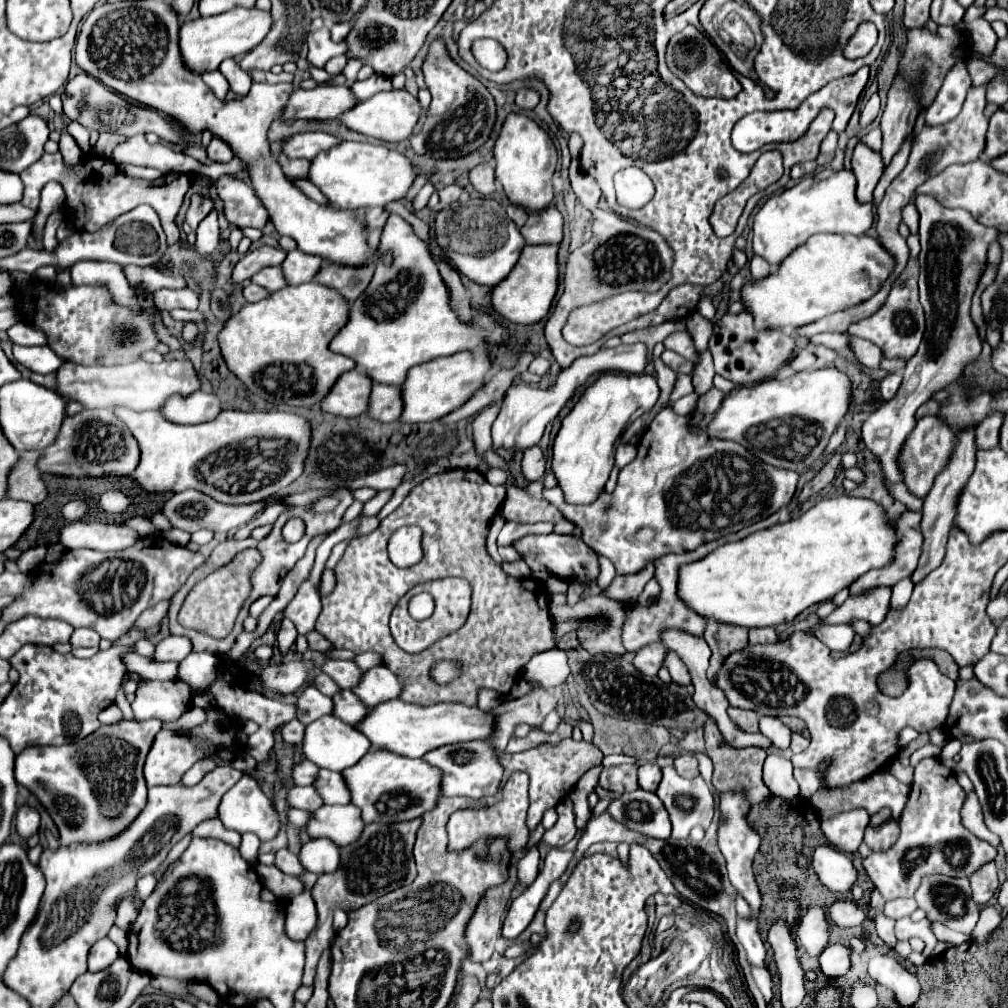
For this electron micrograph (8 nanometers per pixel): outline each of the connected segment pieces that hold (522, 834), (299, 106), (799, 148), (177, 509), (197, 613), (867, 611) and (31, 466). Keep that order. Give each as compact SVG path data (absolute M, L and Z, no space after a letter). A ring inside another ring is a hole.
M524 772L512 773L512 777L508 779L508 783L504 785L504 797L500 803L492 805L492 807L486 807L486 809L462 809L462 811L456 811L452 817L450 817L447 823L447 832L449 836L449 849L450 851L460 851L467 849L478 840L480 837L488 836L491 839L498 837L506 837L510 839L510 849L512 851L518 851L522 849L526 843L528 843L528 829L526 829L527 810L529 807L529 777Z
M320 85L316 89L294 89L280 119L336 119L358 105L348 85Z
M824 109L814 125L808 129L808 133L804 137L800 137L798 141L792 141L792 143L778 143L778 145L770 145L768 149L776 149L782 153L784 157L784 165L786 167L792 167L796 163L802 163L802 161L810 161L810 159L816 159L818 157L818 147L822 143L822 139L828 135L828 131L832 129L832 119L834 119L834 111L830 109Z
M188 489L188 491L176 493L172 499L168 499L162 513L170 519L170 523L174 527L184 529L188 533L194 533L198 529L210 529L214 533L228 533L228 531L234 531L234 529L246 525L264 507L266 507L266 501L256 501L256 503L246 503L246 505L226 505L220 501L214 501L206 493L200 493L196 489Z
M246 549L242 553L238 553L234 557L234 561L230 561L230 565L224 565L222 569L216 569L214 573L210 573L206 579L202 579L186 597L182 611L178 615L180 625L184 625L186 629L196 629L200 633L206 633L208 637L214 639L224 639L230 635L236 615L242 609L244 601L248 599L252 581L250 581L250 573L254 573L254 569L260 565L260 555L256 549ZM232 605L232 607L230 607ZM224 607L228 609L224 613Z
M880 587L864 597L850 597L844 605L840 605L832 615L822 619L822 625L826 623L850 623L854 619L864 619L872 625L880 625L886 619L886 613L890 609L890 589Z
M24 451L22 459L16 463L16 467L10 471L10 499L22 499L30 501L34 505L42 503L48 495L48 489L42 481L42 471L38 469L38 459L42 457L42 451Z

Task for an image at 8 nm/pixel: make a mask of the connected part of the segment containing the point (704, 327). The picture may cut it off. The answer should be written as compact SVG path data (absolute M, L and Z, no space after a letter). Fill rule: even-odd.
M692 313L686 319L686 331L690 333L696 351L704 351L708 347L708 339L712 335L712 321L704 319L700 313Z

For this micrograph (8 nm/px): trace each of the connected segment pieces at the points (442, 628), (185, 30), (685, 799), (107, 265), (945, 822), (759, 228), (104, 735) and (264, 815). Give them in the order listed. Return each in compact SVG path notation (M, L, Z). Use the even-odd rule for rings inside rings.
M444 577L444 579L438 579L438 581L430 581L430 583L422 583L422 585L414 585L400 601L398 605L394 607L392 615L390 615L390 631L392 631L392 637L396 641L398 647L402 647L404 651L408 653L422 653L424 649L428 649L430 645L434 645L438 639L458 631L464 623L466 623L466 617L470 613L470 597L472 597L472 589L466 581L462 581L460 577ZM422 591L440 591L440 595L436 593L434 595L434 601L436 601L436 609L432 613L432 617L424 619L424 621L416 621L410 617L408 613L408 601L412 595L416 593L422 593Z
M236 7L214 17L204 17L204 19L200 17L196 21L186 21L180 27L180 49L182 49L184 63L196 73L214 71L224 59L246 55L248 51L252 51L256 45L264 41L270 29L272 29L270 11L262 11L258 7L252 9Z
M664 767L662 771L664 771L664 777L662 777L662 783L658 785L656 795L662 799L664 807L670 813L672 837L674 839L686 839L694 825L700 825L700 827L708 829L710 821L714 817L714 797L710 793L708 785L704 783L704 779L700 775L694 777L694 779L684 779L676 773L674 767Z
M78 261L72 265L74 285L102 285L110 293L114 305L128 305L134 309L136 291L124 279L118 263L110 261Z
M922 759L916 765L906 807L898 817L900 839L892 849L870 853L862 859L868 877L886 901L912 897L926 875L970 877L996 857L996 849L990 843L978 839L960 823L962 801L964 791L956 781L956 773L940 759Z
M822 169L780 195L772 195L760 207L752 225L754 253L764 257L772 267L778 267L782 259L786 259L798 245L806 243L806 239L814 233L864 235L874 223L872 209L872 203L858 203L856 177L852 171Z
M124 719L116 725L102 725L98 731L94 731L82 741L62 747L30 747L24 749L20 755L16 755L16 781L28 787L48 809L54 823L58 825L60 845L82 843L82 841L92 843L114 837L138 817L138 811L146 805L146 781L142 765L160 727L162 727L160 719L148 719L148 721Z
M244 775L220 801L218 805L218 817L220 821L224 823L226 829L234 829L238 833L254 833L260 841L270 841L278 835L280 831L280 817L278 817L278 811L274 809L272 801L262 793L262 789L258 787L258 783Z

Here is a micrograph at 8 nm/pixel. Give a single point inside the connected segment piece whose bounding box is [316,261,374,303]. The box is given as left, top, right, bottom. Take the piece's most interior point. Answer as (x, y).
(350, 281)

